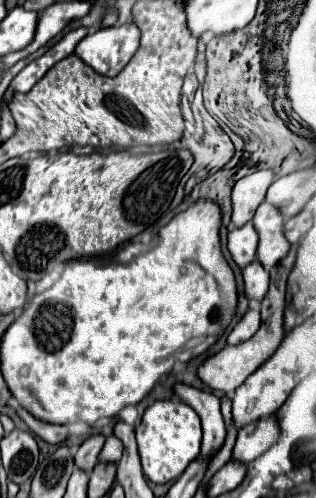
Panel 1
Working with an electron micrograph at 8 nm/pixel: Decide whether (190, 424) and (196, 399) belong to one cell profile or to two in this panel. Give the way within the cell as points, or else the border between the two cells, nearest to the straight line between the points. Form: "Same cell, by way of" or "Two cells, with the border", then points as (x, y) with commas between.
Two cells, with the border (175, 398), (181, 399), (185, 404), (191, 406), (201, 419), (203, 437), (198, 459)

